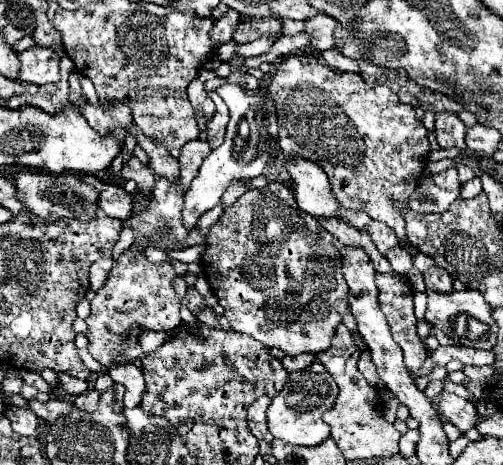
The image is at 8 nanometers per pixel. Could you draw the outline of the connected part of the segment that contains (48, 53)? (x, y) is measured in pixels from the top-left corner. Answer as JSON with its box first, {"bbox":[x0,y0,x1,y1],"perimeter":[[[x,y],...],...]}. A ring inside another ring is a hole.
{"bbox":[18,46,60,84],"perimeter":[[[32,46],[24,52],[18,52],[20,60],[20,80],[34,84],[50,84],[58,82],[58,64],[60,56],[52,48]]]}

